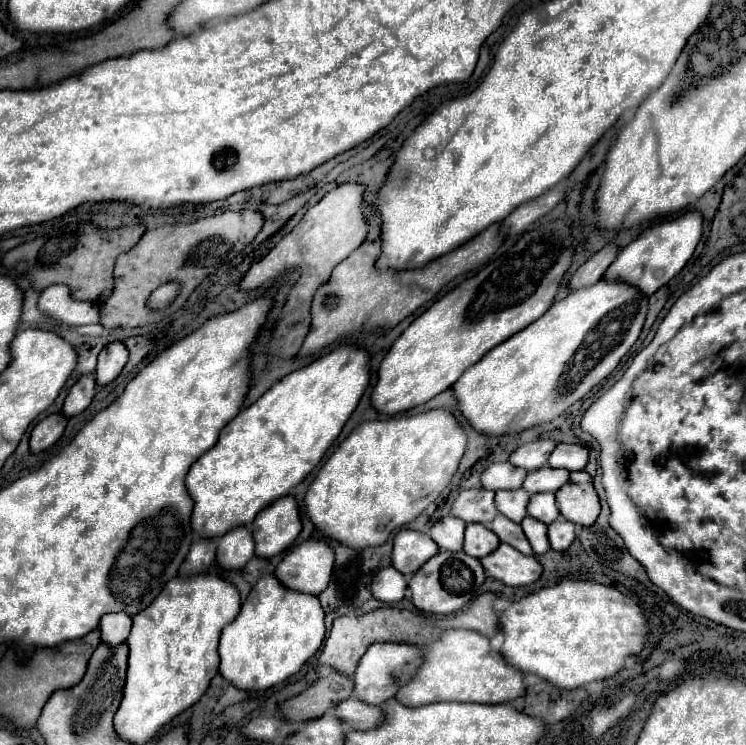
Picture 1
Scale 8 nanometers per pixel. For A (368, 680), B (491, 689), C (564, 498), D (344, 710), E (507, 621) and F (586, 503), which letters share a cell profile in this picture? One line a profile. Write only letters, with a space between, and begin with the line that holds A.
A
B
C F
D
E

